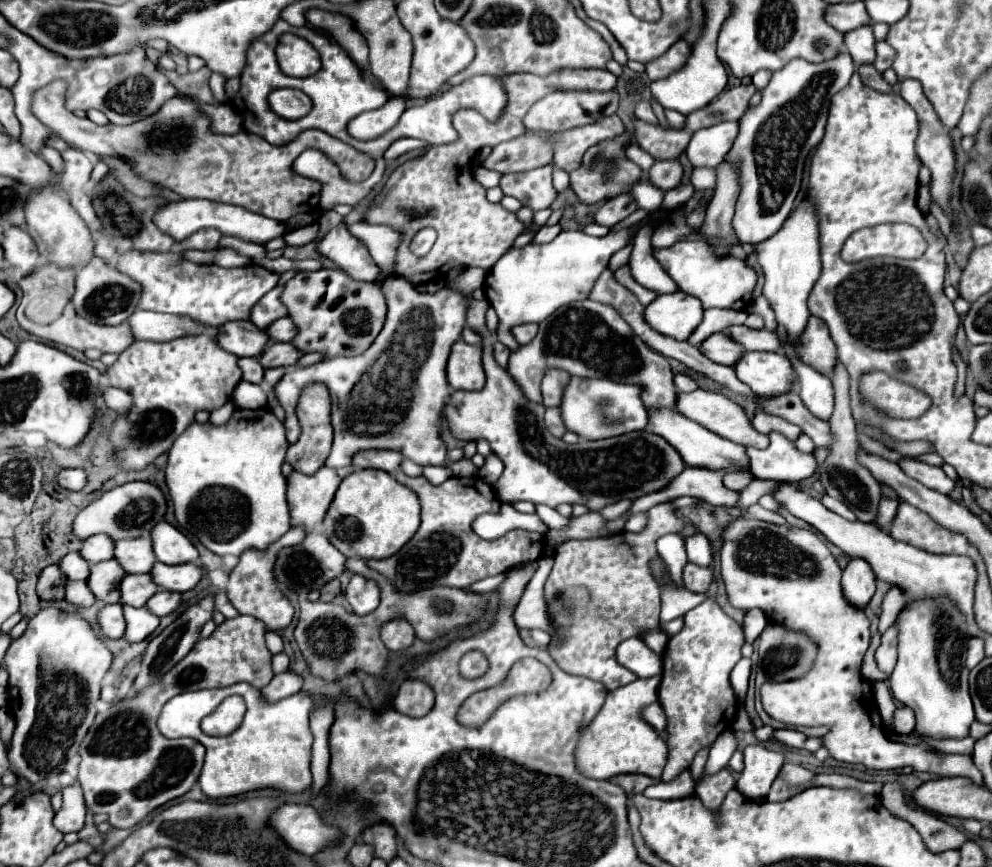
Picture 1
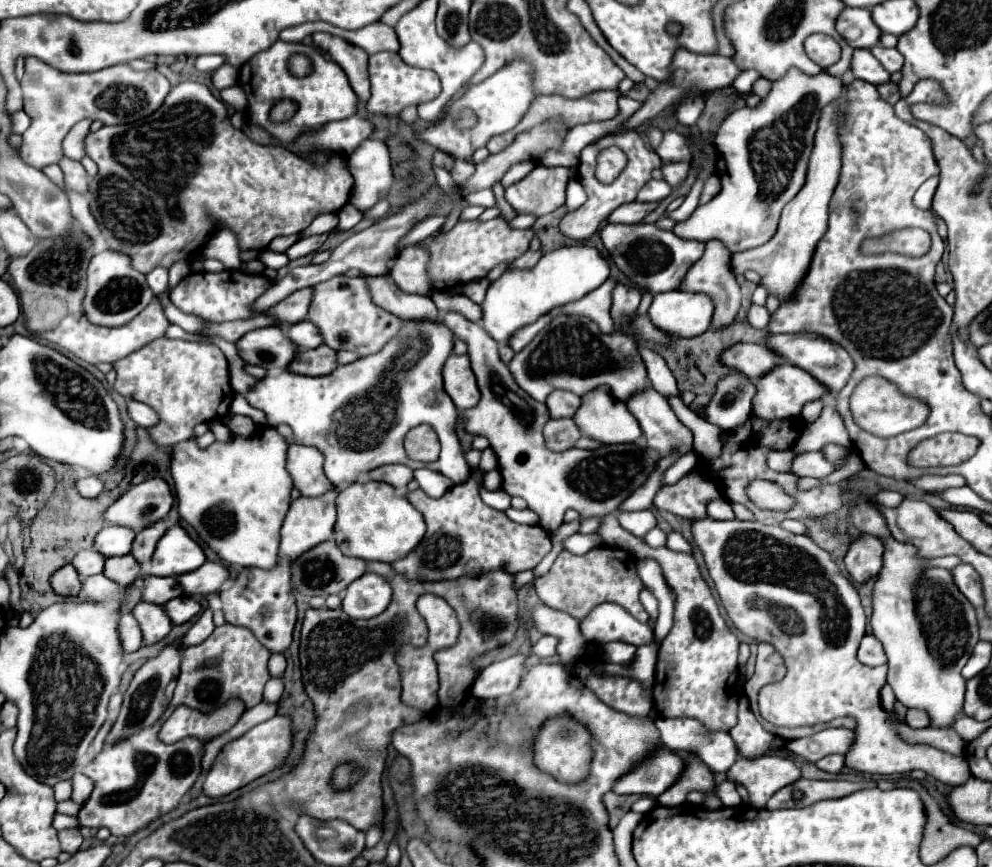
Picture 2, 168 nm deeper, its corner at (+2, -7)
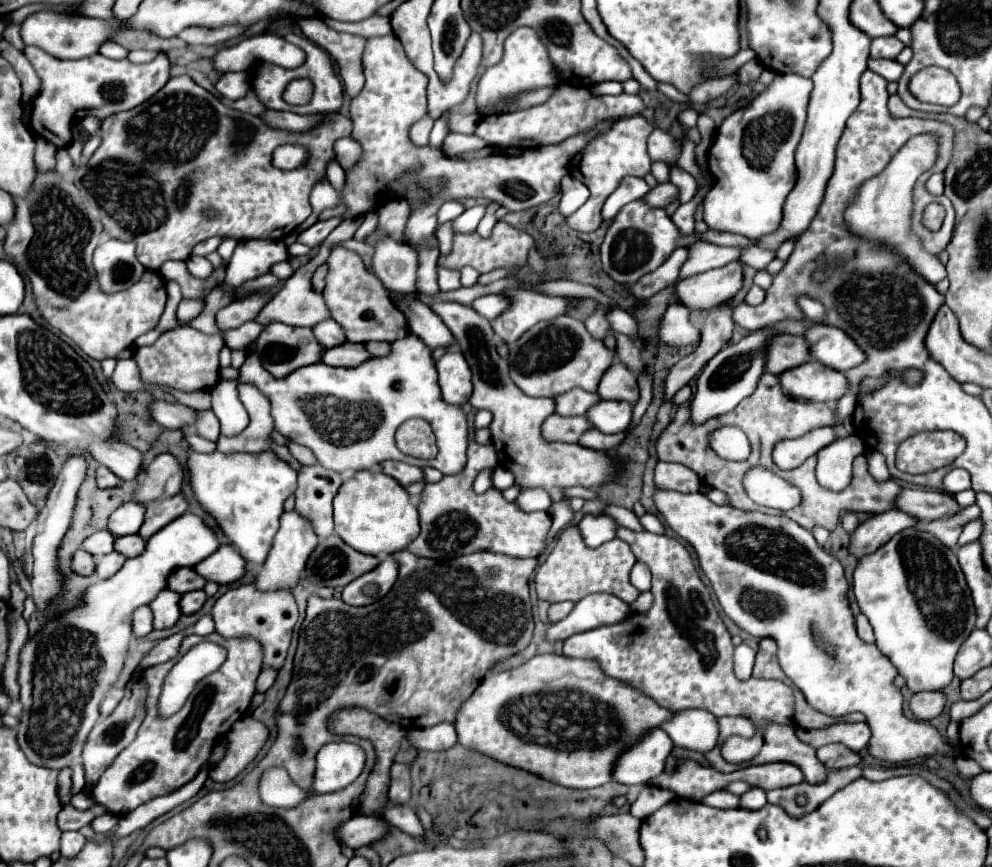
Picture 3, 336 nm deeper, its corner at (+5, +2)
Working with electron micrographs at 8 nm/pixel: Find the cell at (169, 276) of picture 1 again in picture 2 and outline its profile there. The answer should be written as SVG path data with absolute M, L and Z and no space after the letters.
M244 269L222 271L222 273L190 273L184 277L172 291L170 301L188 315L198 315L206 321L236 321L252 319L258 313L254 311L256 299L272 287L272 281L262 273L248 273Z

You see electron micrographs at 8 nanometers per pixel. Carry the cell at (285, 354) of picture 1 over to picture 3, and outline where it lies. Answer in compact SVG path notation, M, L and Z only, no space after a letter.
M345 342L341 346L335 346L333 350L325 350L321 362L329 366L359 366L363 362L371 360L371 354L367 352L365 344Z

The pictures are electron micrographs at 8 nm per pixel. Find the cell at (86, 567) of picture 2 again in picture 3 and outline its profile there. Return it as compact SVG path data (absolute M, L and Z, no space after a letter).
M99 530L83 542L83 548L91 550L91 554L95 554L95 556L109 554L109 550L113 550L113 542L115 542L115 536L109 530Z

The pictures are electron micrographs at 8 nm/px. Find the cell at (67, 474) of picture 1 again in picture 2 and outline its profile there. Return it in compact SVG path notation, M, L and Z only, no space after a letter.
M96 475L78 479L78 481L76 481L76 491L78 491L82 497L96 497L96 495L102 491L102 479L98 479Z

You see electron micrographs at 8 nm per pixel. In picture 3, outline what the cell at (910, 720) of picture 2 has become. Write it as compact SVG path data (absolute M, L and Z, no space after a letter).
M917 692L911 698L909 708L919 720L931 720L943 712L945 702L947 702L947 696L943 692Z

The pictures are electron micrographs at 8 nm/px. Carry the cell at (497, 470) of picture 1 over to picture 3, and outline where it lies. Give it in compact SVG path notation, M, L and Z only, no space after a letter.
M483 470L481 474L479 474L479 478L475 478L475 484L473 484L473 490L475 492L485 492L485 490L489 490L491 488L491 472L493 470Z

